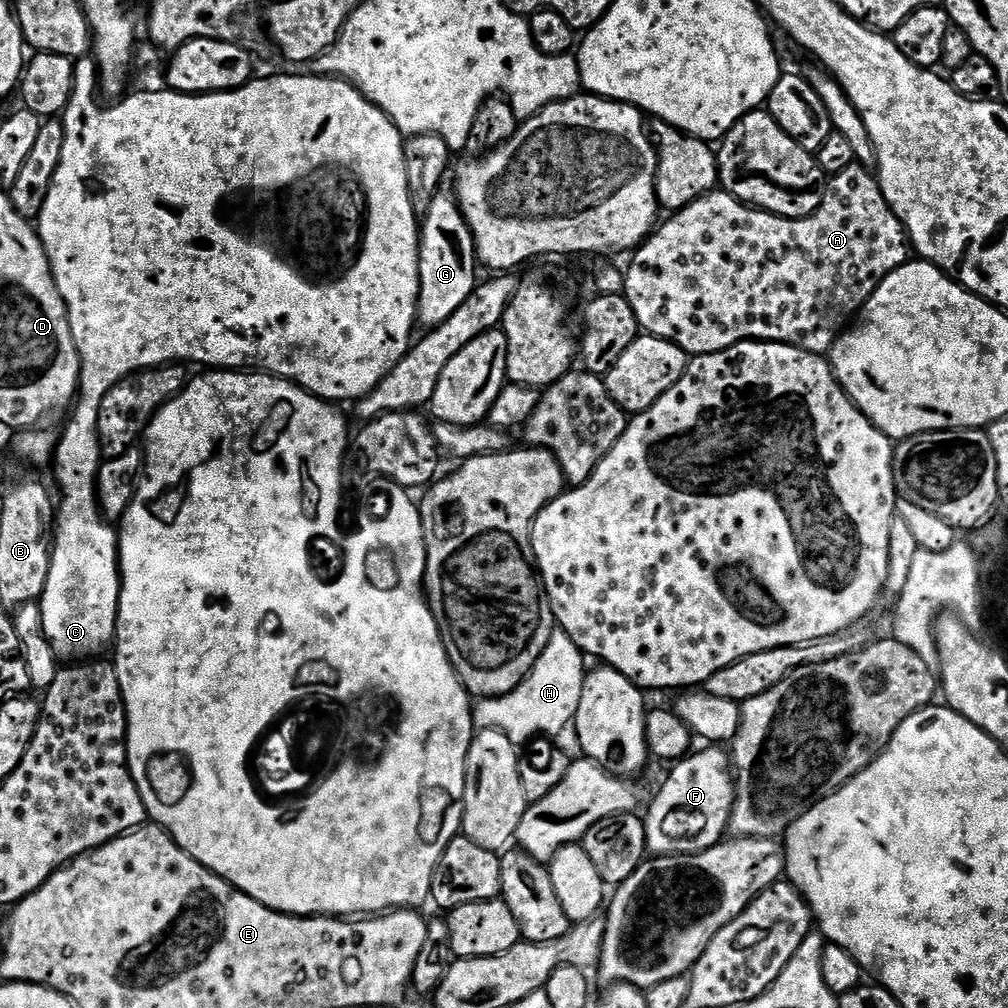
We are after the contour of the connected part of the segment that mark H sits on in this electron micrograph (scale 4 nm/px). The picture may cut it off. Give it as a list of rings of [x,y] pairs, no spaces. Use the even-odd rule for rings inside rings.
[[[559,626],[553,627],[546,650],[534,662],[528,677],[516,689],[505,696],[480,698],[472,709],[472,723],[477,729],[498,730],[510,738],[510,742],[523,746],[527,740],[545,732],[556,736],[564,727],[571,725],[576,718],[578,702],[582,702],[582,686],[586,675],[584,652]]]

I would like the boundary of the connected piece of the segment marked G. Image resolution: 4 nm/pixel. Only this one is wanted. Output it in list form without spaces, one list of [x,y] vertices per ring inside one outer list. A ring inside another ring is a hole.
[[[451,191],[436,193],[420,224],[420,307],[418,320],[425,329],[438,327],[470,294],[478,283],[476,243],[460,209],[460,201]]]

